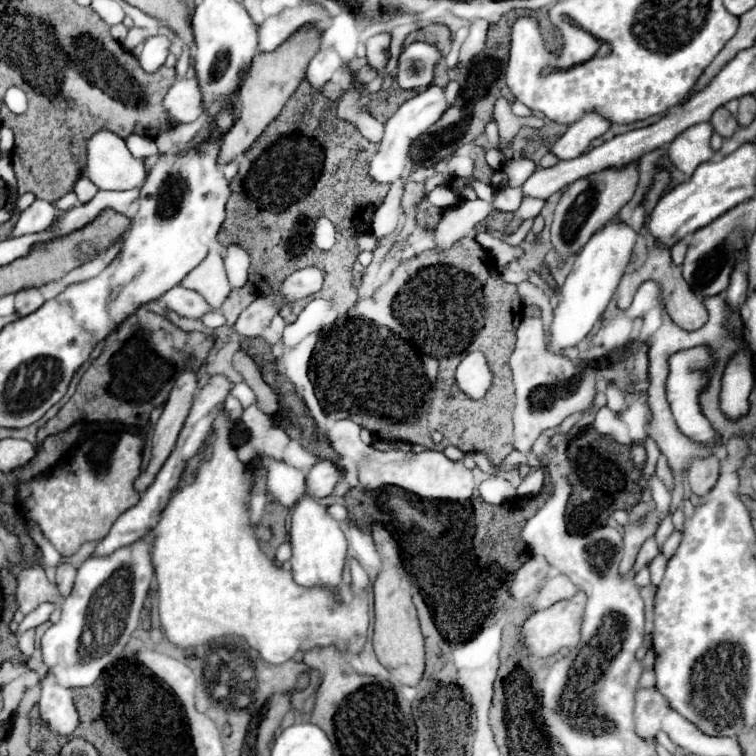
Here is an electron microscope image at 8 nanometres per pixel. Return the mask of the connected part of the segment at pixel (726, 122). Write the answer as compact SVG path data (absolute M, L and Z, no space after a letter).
M717 107L717 111L713 111L711 125L715 133L719 133L721 137L731 137L737 131L737 121L731 117L731 113L725 107Z

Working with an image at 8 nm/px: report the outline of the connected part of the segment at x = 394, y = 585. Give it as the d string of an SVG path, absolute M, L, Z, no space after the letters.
M381 523L373 525L375 547L381 555L383 569L373 585L375 593L375 631L373 631L373 647L377 659L405 685L417 685L423 677L425 669L425 653L423 653L423 635L417 621L417 609L413 605L411 585L407 581L407 573L401 565L399 549L395 539L385 531Z

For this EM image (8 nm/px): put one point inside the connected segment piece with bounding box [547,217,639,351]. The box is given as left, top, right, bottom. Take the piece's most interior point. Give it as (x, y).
(598, 269)

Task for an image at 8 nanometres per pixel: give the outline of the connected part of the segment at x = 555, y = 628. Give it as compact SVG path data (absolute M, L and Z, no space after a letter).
M579 591L575 597L555 603L545 611L533 613L523 625L523 639L529 651L537 657L551 657L561 647L575 647L581 639L581 615L585 611L585 593Z

